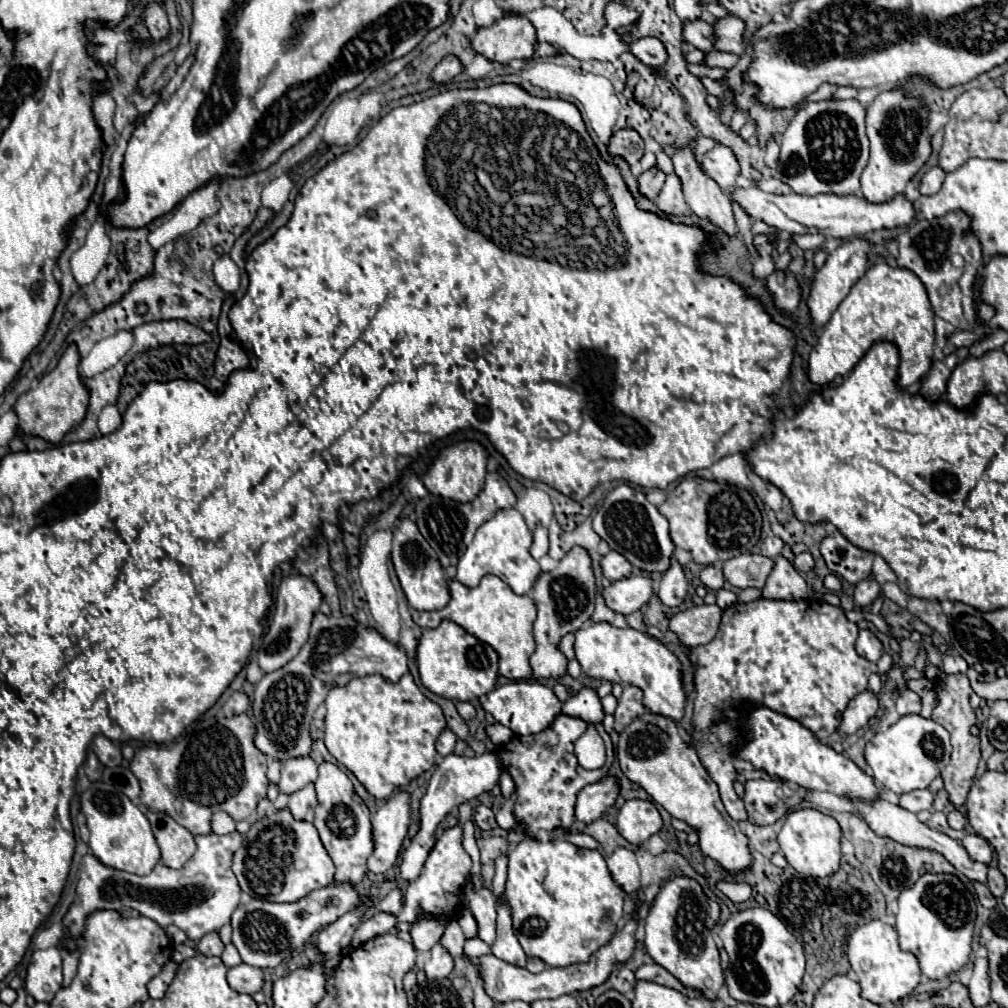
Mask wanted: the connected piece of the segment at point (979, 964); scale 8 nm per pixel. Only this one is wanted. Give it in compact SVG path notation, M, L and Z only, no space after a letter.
M977 958L975 960L975 972L971 976L969 982L969 994L973 1004L977 1006L985 1006L991 1002L991 994L989 994L989 962L987 958Z

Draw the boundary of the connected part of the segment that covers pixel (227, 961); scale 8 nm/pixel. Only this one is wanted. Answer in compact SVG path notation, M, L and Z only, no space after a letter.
M227 944L225 946L225 952L221 954L221 960L223 960L223 964L227 968L233 968L233 966L241 964L241 956L239 956L239 952L237 952L237 948L233 944Z

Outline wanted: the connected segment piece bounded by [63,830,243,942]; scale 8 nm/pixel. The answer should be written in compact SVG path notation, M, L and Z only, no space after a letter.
M235 830L231 834L197 834L195 836L197 850L183 864L181 870L173 870L169 866L157 864L151 874L137 876L129 872L121 872L99 862L91 852L81 860L81 874L75 888L73 908L63 918L63 930L69 938L79 938L83 934L83 926L87 916L99 910L137 910L141 916L155 920L161 928L171 924L179 926L193 942L199 942L205 934L217 932L223 924L229 922L229 916L239 904L241 888L231 870L233 854L241 848L243 836Z

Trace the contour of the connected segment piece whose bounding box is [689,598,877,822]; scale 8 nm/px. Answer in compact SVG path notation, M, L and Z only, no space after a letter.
M759 598L747 604L733 604L723 610L723 620L717 636L705 644L689 648L689 660L695 666L695 708L691 718L691 742L707 774L719 788L721 802L733 820L745 820L743 800L735 794L733 784L737 780L737 770L733 768L735 752L745 742L743 722L749 708L767 706L779 714L795 718L807 730L813 732L817 740L823 740L839 730L841 714L845 712L849 700L867 688L867 678L877 672L877 666L855 652L857 624L847 620L841 608L831 606L821 600L767 600Z

